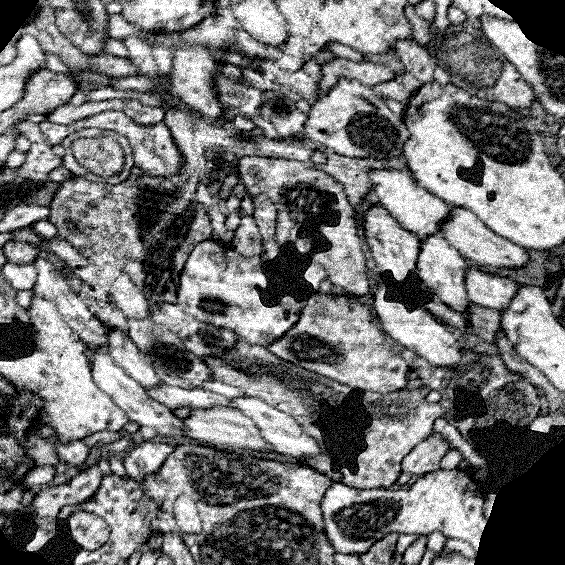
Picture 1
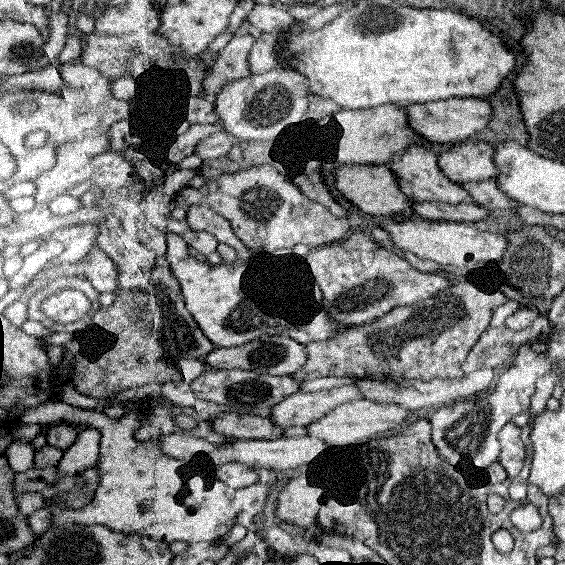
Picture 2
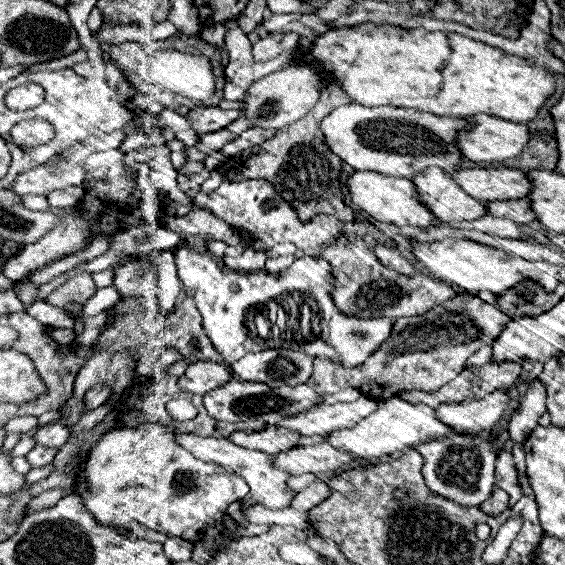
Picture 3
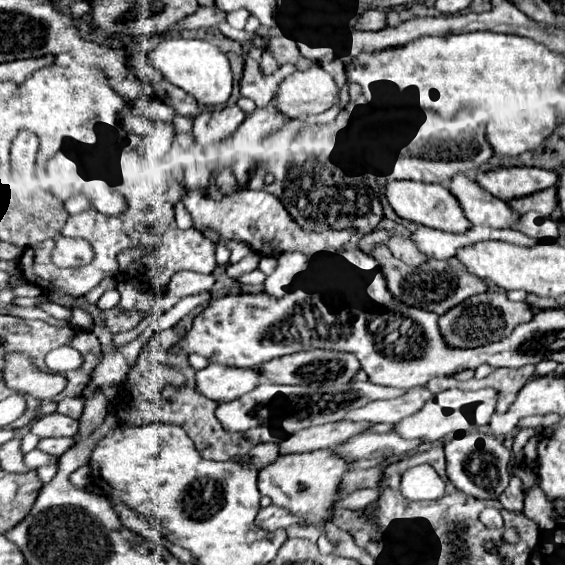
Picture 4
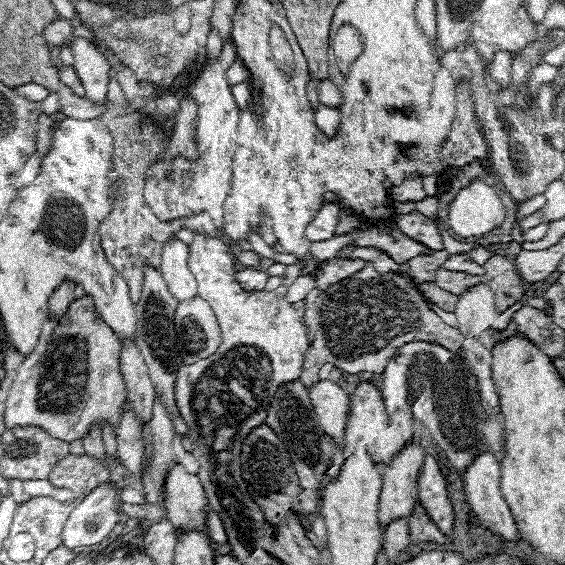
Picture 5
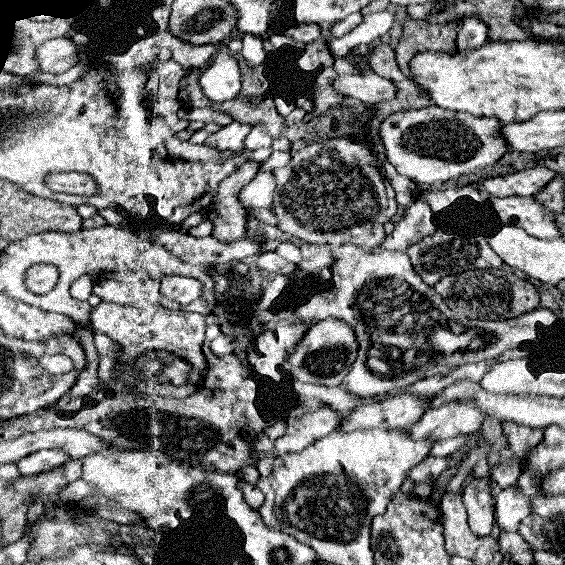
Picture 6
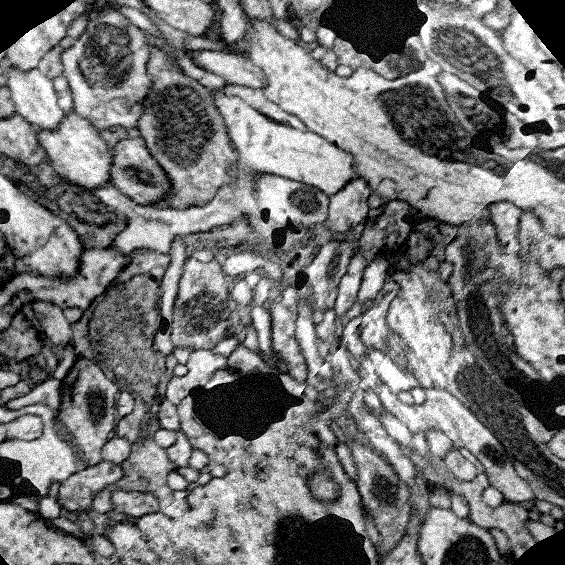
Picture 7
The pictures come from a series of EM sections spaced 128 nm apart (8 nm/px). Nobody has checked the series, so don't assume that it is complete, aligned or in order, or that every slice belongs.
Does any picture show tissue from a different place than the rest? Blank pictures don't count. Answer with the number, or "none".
none

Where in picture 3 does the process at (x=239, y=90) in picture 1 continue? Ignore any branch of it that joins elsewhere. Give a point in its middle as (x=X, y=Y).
(x=211, y=143)

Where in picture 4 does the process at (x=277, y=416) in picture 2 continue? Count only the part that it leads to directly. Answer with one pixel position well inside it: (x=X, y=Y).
(x=395, y=410)

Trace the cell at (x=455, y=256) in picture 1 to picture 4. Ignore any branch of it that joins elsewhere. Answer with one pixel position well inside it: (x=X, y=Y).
(x=480, y=206)

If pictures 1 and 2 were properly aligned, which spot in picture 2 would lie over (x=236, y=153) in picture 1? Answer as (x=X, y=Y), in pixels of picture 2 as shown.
(x=165, y=202)

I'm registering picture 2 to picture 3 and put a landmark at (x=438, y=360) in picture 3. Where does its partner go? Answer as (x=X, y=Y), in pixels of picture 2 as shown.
(x=443, y=343)

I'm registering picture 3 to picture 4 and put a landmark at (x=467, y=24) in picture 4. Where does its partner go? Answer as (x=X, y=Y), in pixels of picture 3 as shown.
(x=481, y=36)

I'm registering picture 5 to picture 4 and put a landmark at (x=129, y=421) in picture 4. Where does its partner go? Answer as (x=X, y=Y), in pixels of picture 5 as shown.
(x=120, y=142)

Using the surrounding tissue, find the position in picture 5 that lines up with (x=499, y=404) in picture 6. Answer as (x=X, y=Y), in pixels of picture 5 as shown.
(x=162, y=505)

